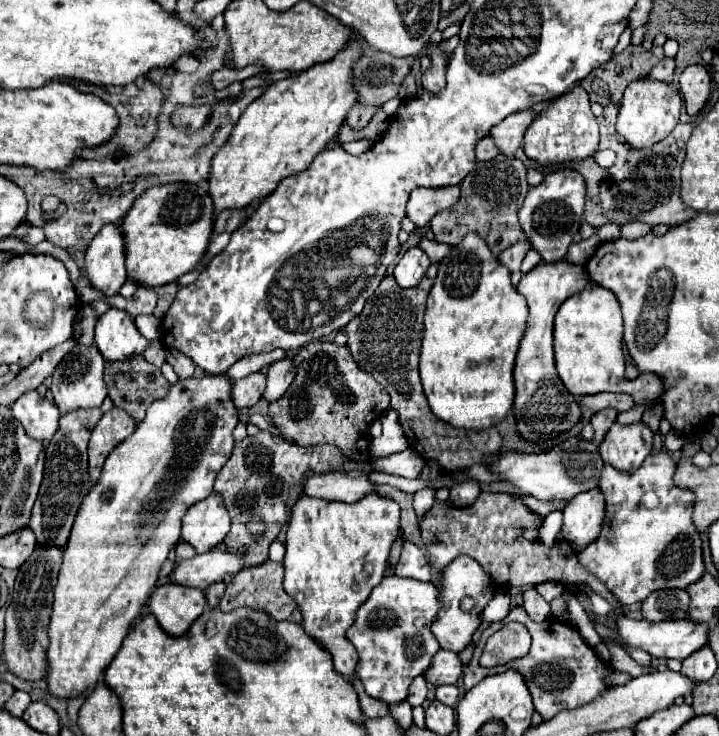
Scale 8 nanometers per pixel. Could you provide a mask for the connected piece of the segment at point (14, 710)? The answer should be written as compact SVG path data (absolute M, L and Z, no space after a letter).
M16 690L16 692L12 694L12 698L6 702L6 710L8 710L12 716L22 716L30 702L32 702L32 700L30 700L30 696L28 696L26 692Z

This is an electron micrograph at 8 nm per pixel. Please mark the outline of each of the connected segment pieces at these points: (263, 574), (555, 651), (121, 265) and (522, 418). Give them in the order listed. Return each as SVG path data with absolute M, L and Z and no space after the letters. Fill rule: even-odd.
M268 560L268 562L260 564L260 566L244 568L226 586L226 594L220 600L220 610L228 612L228 610L234 610L234 608L252 608L252 610L268 612L276 620L288 620L290 614L296 610L296 602L284 592L282 578L284 578L284 566L282 566L282 562L270 562Z
M516 606L510 610L510 614L502 620L502 622L494 622L494 624L488 624L480 636L480 642L476 644L476 652L474 652L474 658L468 662L468 666L464 668L464 688L470 690L472 686L476 686L484 676L488 674L498 674L502 672L502 668L516 668L520 670L520 674L524 676L528 688L530 688L530 694L532 694L532 700L534 700L534 708L536 712L542 714L544 720L550 720L554 718L558 712L562 710L574 710L574 708L580 708L580 706L586 706L590 704L592 700L596 700L598 696L602 696L610 684L606 682L608 678L608 664L596 656L596 652L582 640L582 636L578 634L578 630L570 624L564 624L560 622L558 618L548 618L544 622L532 622L528 618L528 614L524 612L522 606ZM508 622L520 622L528 628L530 636L532 636L532 646L530 646L530 652L524 656L524 658L518 658L518 660L510 660L506 662L504 666L492 666L492 668L484 668L480 666L480 654L484 650L484 644L486 640L496 632L500 630L504 624Z
M106 224L86 250L84 272L104 294L116 294L128 280L126 248L120 224Z
M544 260L532 268L532 272L524 274L518 282L516 290L526 298L530 316L528 328L520 342L520 350L516 356L514 368L514 382L516 382L516 400L514 400L514 414L518 420L518 432L530 440L546 440L552 438L568 428L572 428L580 420L580 406L576 398L566 390L562 384L556 364L554 364L554 346L552 346L552 328L554 316L560 304L580 292L590 278L584 272L582 264L572 264L560 260L556 264L544 264Z

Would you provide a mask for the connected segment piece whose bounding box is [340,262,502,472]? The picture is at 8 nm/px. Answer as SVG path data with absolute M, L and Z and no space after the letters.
M440 262L430 264L424 280L416 288L400 288L392 276L384 276L376 292L366 300L364 310L350 324L340 328L340 332L346 334L348 348L356 364L370 372L388 390L392 398L390 406L400 416L400 424L410 448L416 450L424 460L440 464L444 472L454 472L484 462L486 458L494 458L502 448L502 436L496 428L474 432L450 426L432 414L424 396L418 376L418 356L424 332L426 300L438 274L438 264Z

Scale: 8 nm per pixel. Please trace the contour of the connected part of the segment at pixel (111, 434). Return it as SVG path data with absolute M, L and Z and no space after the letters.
M112 408L98 420L88 444L88 472L94 482L98 480L102 464L110 450L118 446L124 438L128 438L134 428L136 422L122 408Z

